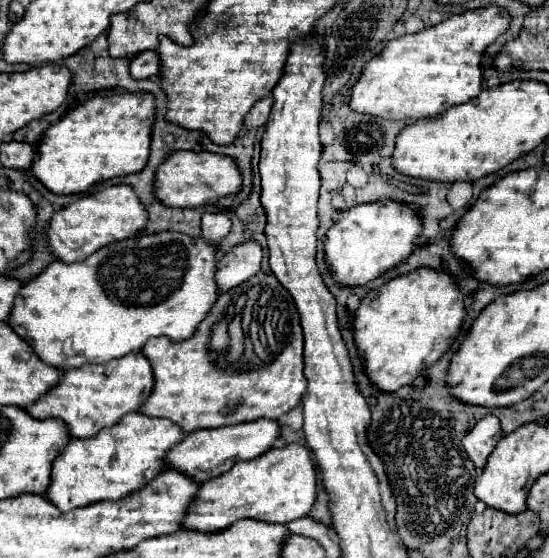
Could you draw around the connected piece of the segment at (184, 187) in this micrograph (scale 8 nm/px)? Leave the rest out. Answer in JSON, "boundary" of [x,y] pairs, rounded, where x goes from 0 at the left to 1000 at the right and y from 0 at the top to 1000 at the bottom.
{"boundary":[[[322,271],[286,303],[282,346],[308,371],[362,371],[439,342],[439,310],[424,281],[381,271]]]}

